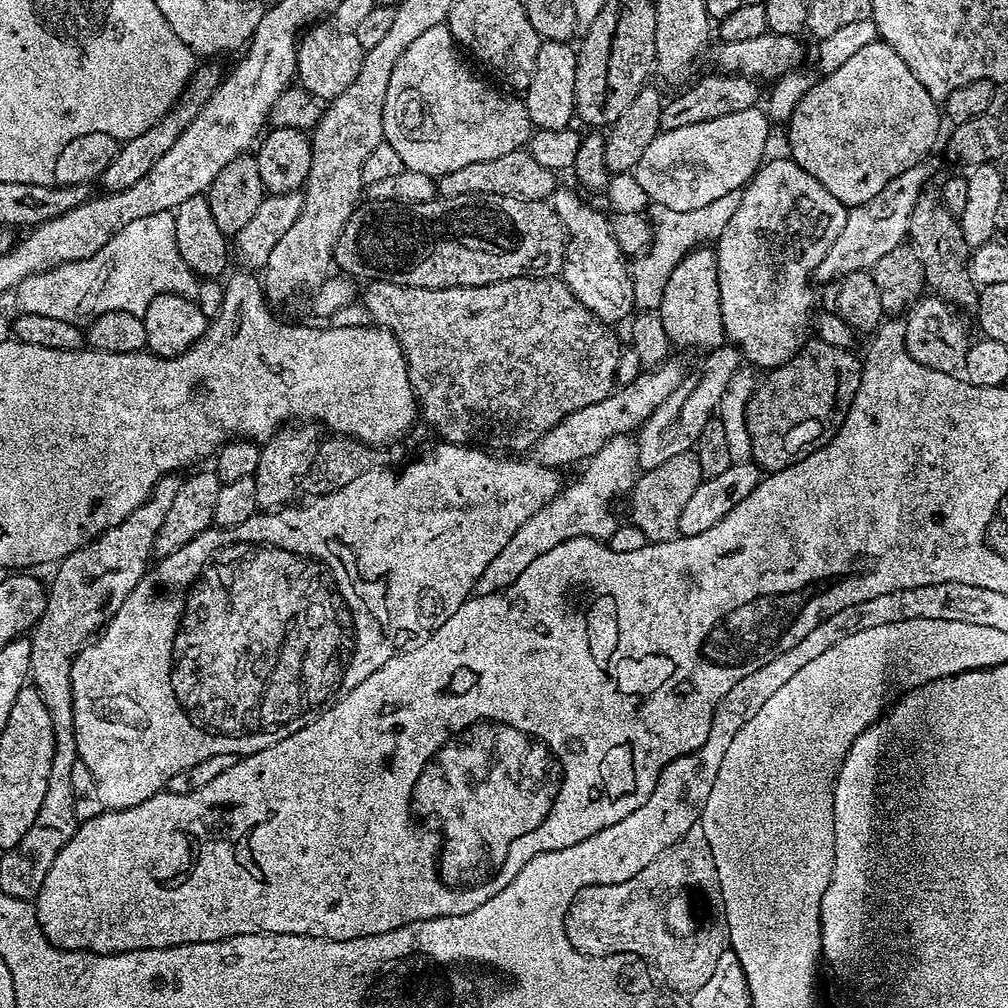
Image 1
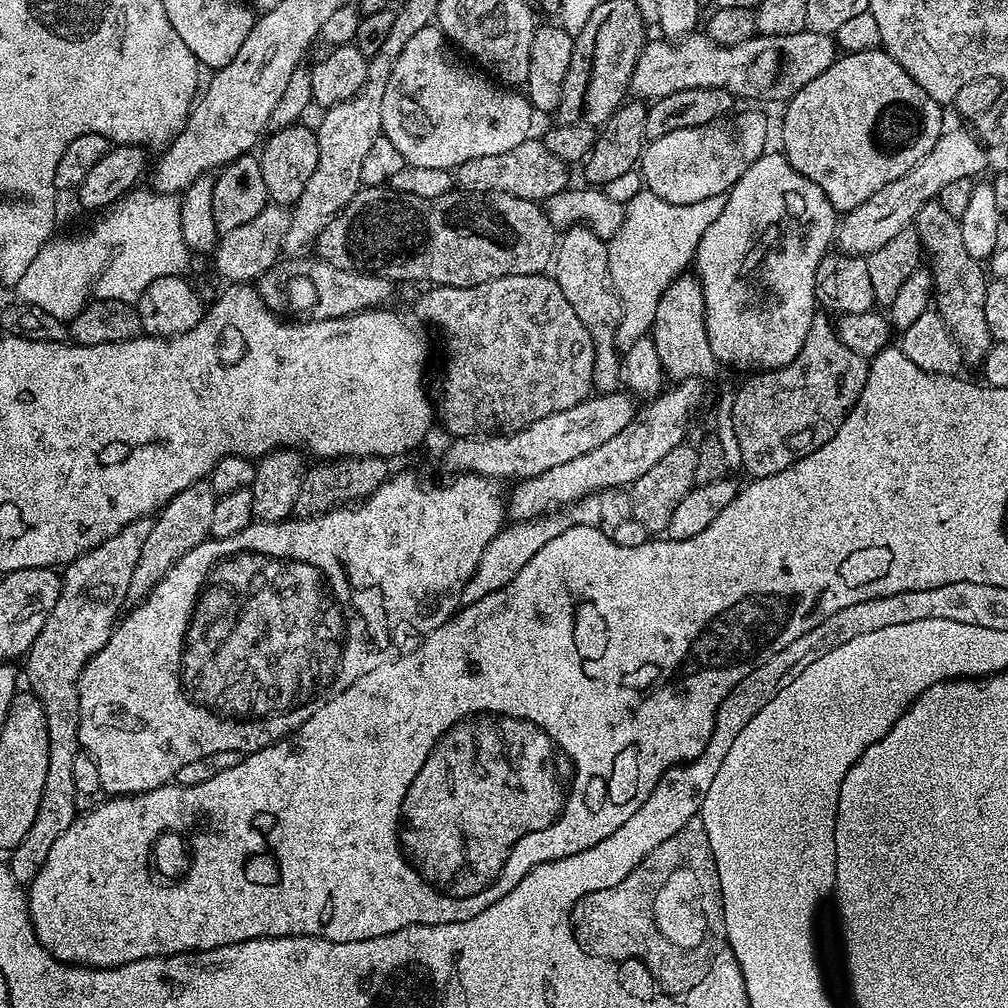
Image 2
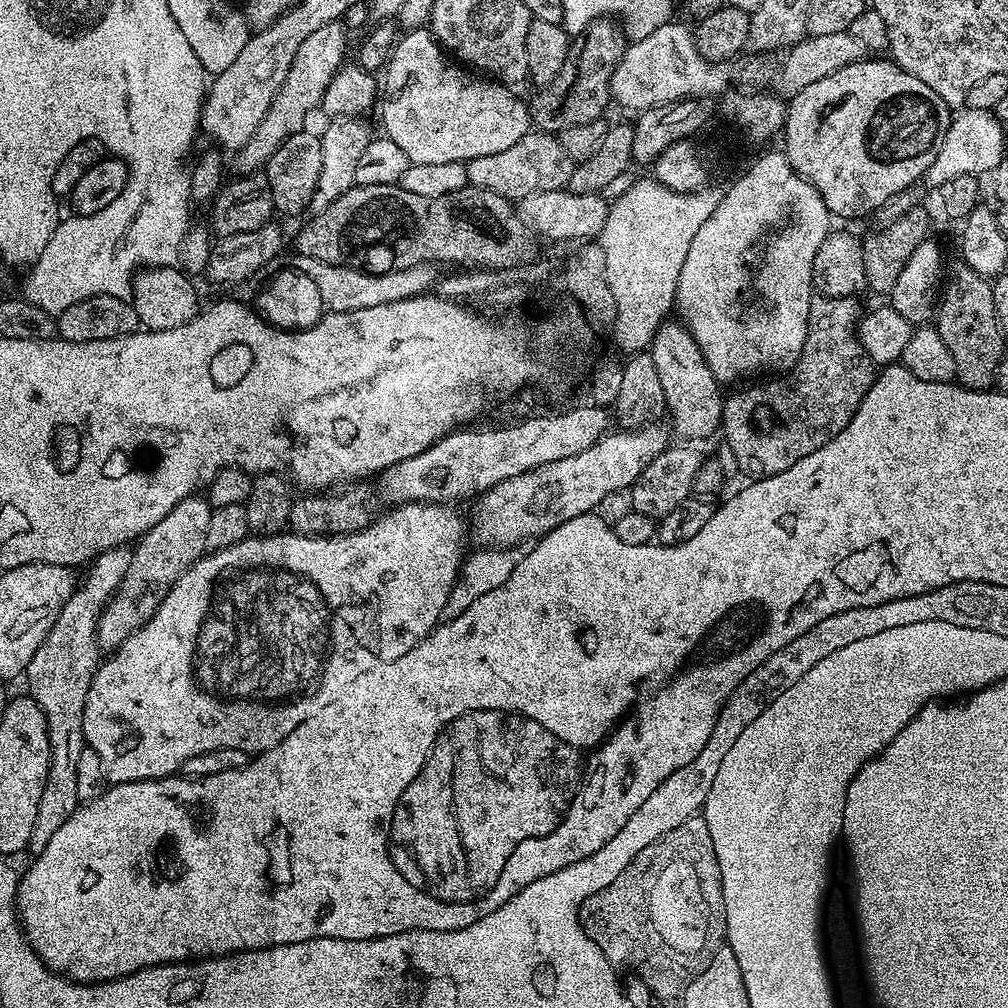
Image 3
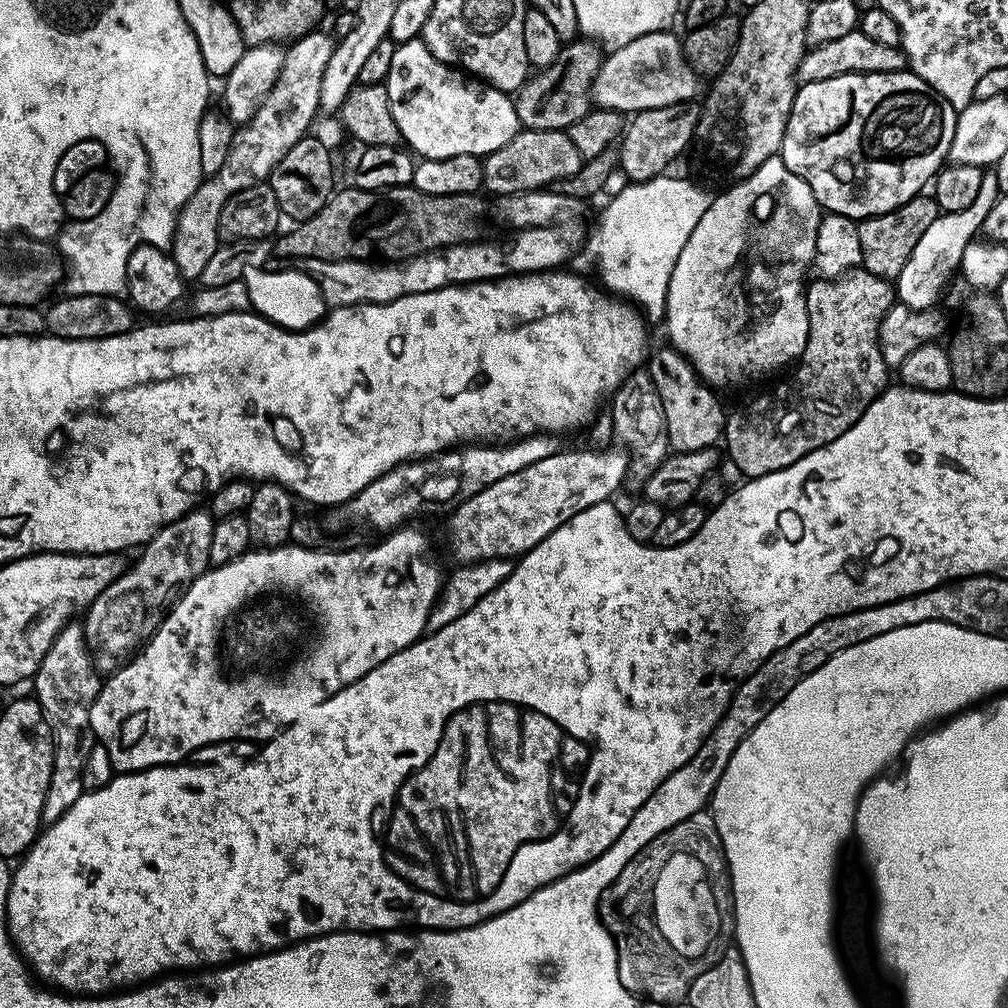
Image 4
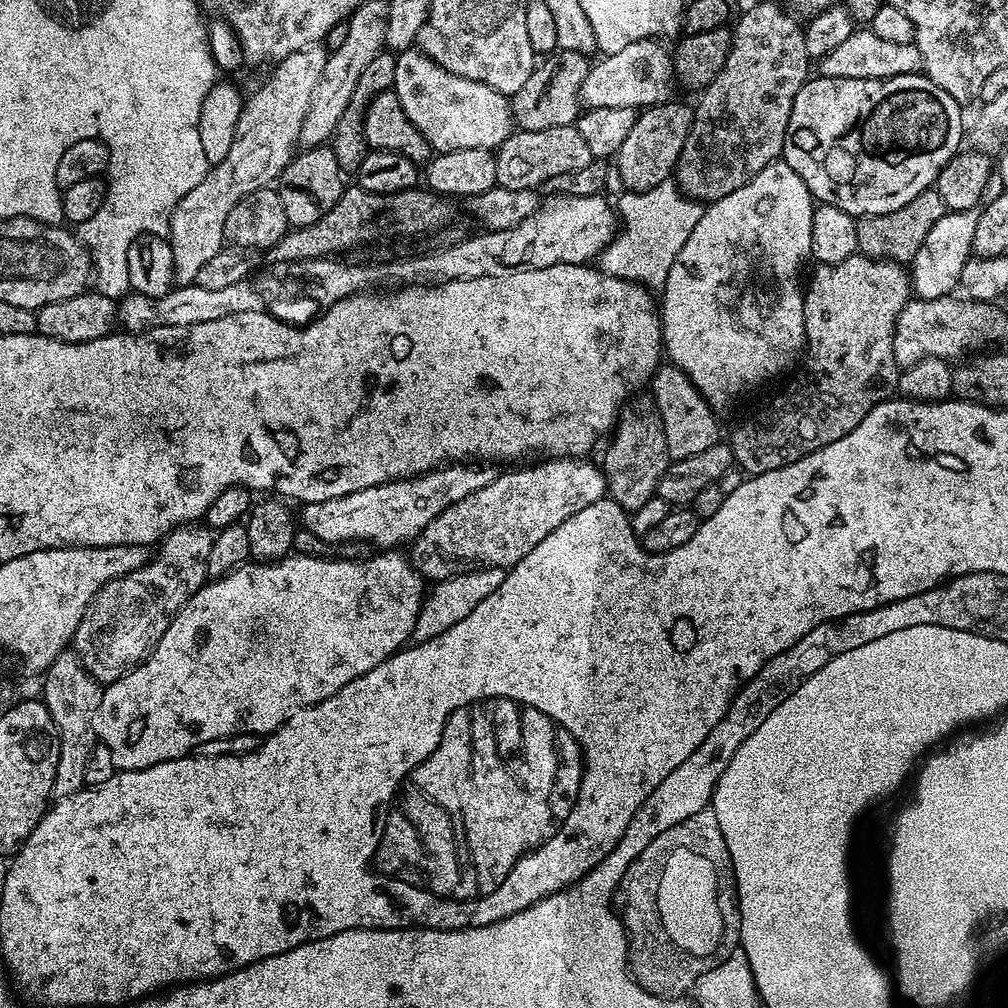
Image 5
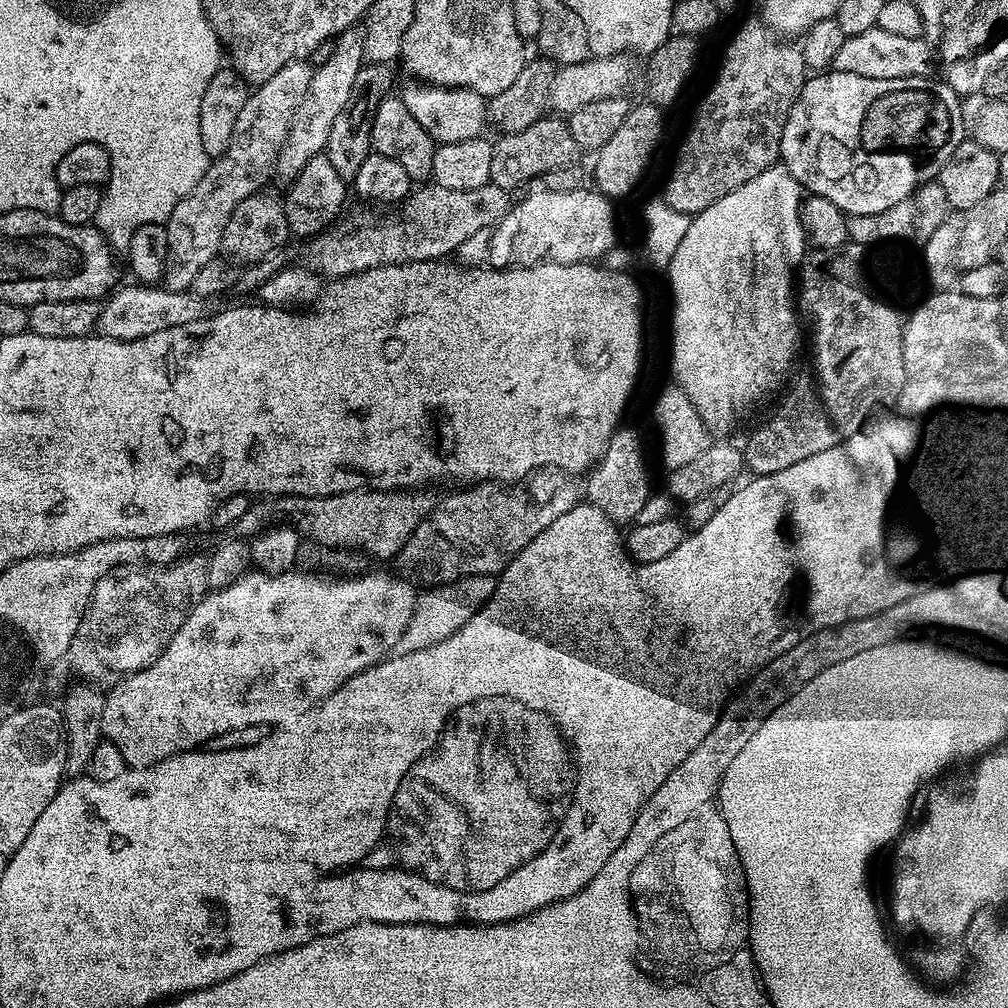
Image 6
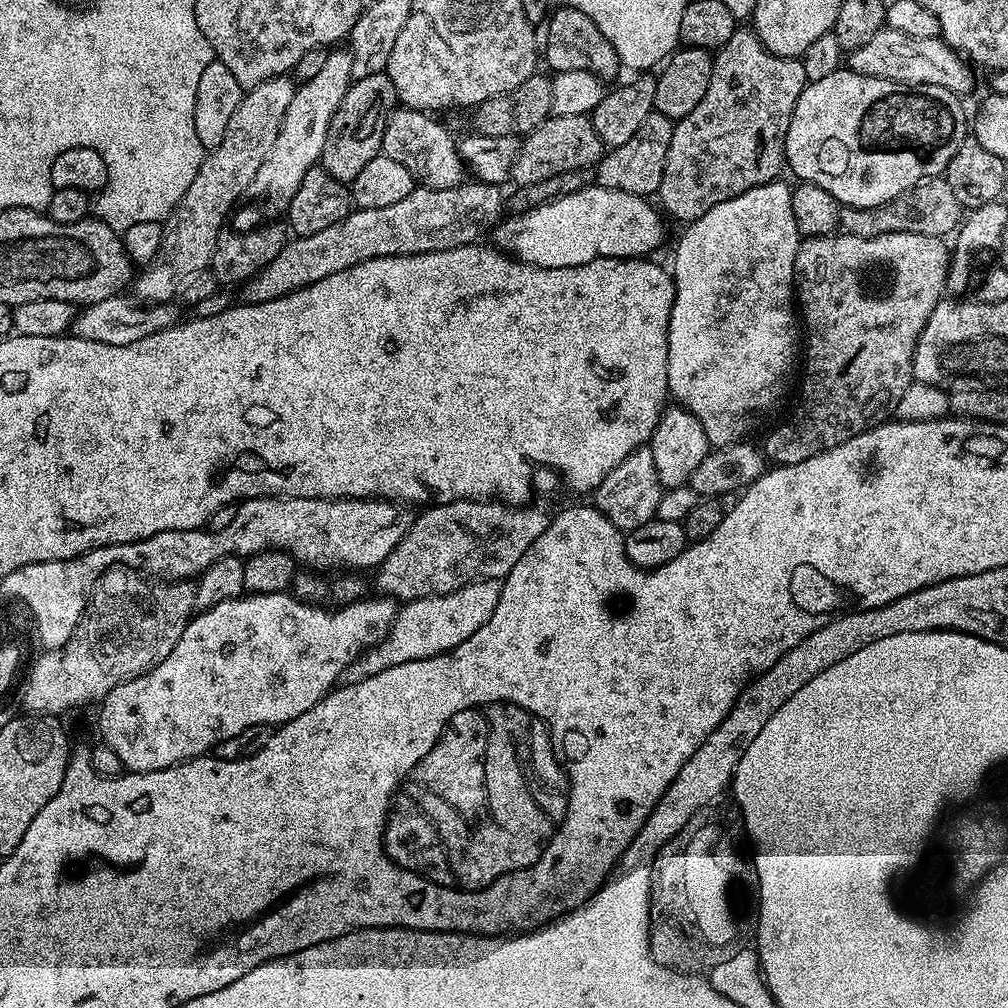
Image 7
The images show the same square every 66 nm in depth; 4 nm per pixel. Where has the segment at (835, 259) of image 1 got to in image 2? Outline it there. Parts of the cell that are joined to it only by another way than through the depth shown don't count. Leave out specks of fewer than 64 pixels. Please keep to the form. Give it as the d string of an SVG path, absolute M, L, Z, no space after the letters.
M949 127L934 142L934 150L918 162L902 178L882 186L878 194L866 198L862 206L843 213L838 224L838 231L834 237L839 251L850 256L867 257L874 250L886 246L894 234L902 234L904 228L909 227L915 221L918 210L929 202L935 201L940 195L942 186L949 182L955 182L958 178L976 178L988 164L989 153L985 145L978 139L975 131L964 128Z

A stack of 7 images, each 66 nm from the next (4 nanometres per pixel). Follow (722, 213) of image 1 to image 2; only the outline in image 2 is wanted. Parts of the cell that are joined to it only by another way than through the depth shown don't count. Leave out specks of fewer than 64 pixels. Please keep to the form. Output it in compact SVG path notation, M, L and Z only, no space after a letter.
M643 190L625 203L623 224L607 243L609 270L623 308L615 335L619 351L628 351L638 338L649 335L662 294L691 265L698 242L711 223L718 220L727 201L727 195L720 194L692 204L672 204Z

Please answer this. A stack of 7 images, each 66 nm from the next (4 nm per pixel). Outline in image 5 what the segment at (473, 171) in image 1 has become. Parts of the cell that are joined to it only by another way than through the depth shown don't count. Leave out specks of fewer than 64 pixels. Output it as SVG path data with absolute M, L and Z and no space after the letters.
M564 125L546 128L546 130L526 131L518 130L507 137L495 153L495 178L499 186L508 190L537 189L538 185L549 183L559 174L577 172L592 162L588 148L582 142L582 138L576 126Z

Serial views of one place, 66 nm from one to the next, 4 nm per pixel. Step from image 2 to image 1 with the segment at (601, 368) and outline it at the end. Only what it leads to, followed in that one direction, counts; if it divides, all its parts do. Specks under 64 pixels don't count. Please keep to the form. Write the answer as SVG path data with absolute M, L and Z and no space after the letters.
M564 186L557 187L550 197L550 203L559 214L566 233L560 271L564 284L574 294L575 300L582 303L601 323L612 326L614 322L626 320L631 313L632 303L629 295L621 292L628 282L628 268L619 244L611 233L609 217Z

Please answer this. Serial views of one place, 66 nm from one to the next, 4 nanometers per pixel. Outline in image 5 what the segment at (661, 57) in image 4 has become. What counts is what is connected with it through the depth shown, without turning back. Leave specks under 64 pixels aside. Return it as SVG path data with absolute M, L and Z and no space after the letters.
M655 39L639 40L630 46L626 46L626 50L622 50L618 54L610 54L600 58L600 61L593 63L588 69L586 78L580 86L580 103L585 109L605 108L606 106L626 106L627 108L635 108L643 110L651 108L653 104L663 104L669 99L671 88L674 88L674 73L672 71L672 57L669 49L664 49L663 43L657 42Z

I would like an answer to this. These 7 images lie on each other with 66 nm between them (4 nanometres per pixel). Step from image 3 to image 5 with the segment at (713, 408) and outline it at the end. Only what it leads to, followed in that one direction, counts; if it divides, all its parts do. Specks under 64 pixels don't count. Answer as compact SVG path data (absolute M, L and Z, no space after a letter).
M668 362L657 368L650 381L650 399L656 403L658 414L664 423L666 446L672 460L690 458L694 454L702 454L702 450L710 450L710 446L721 443L720 424L716 421L717 413L702 398L702 394L686 378L682 369Z

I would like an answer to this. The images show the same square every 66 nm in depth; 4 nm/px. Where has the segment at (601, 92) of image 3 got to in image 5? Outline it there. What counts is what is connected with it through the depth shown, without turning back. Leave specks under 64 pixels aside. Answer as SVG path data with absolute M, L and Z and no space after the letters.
M557 51L545 60L548 60L545 64L544 61L537 63L532 69L522 90L510 97L513 119L520 130L536 131L573 125L582 111L579 93L590 67L589 57L579 56L576 52Z

